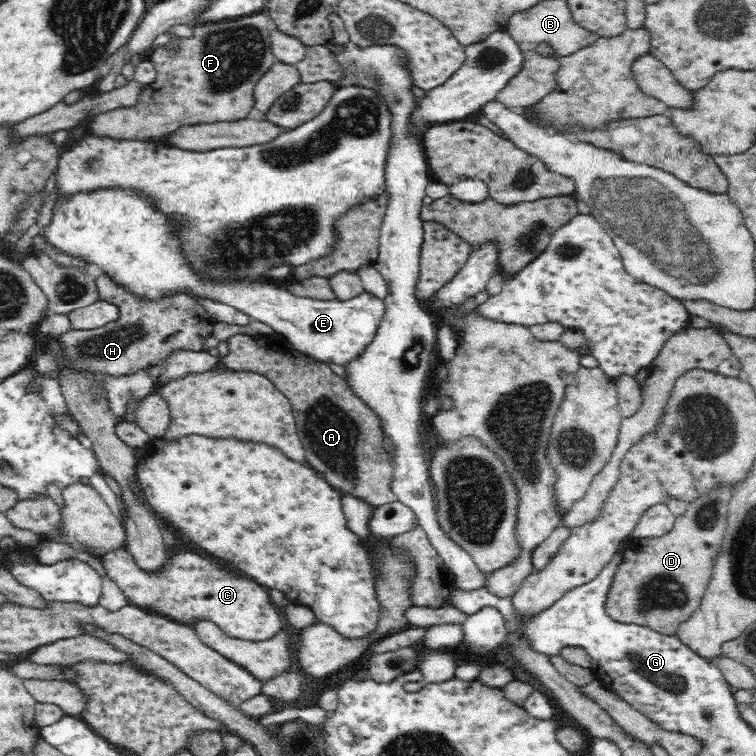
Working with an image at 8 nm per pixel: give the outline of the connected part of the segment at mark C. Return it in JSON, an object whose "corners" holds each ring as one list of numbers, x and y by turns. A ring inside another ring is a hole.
{"corners":[[116,549,101,556,107,575,129,598,130,603,141,608,154,607,159,614,165,614,179,623,192,624,198,617,216,623,230,638,266,642,276,638,284,630,284,618,269,601,268,590,240,578,237,573,208,562,190,551,168,555,168,563,160,576,147,576,133,565,128,551]]}

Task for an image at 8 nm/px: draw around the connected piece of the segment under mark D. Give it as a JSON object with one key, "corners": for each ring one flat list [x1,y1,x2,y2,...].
{"corners":[[718,481,688,501,686,510,675,517,672,530,656,538,632,540,608,596,608,615,625,625,650,627,660,634,675,636,678,627,698,610,737,484]]}

